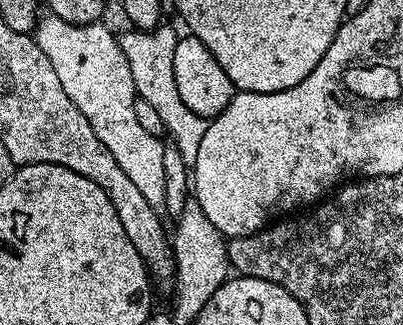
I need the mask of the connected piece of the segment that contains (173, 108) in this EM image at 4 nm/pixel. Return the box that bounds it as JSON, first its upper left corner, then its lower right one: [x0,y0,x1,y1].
[118,26,208,166]

